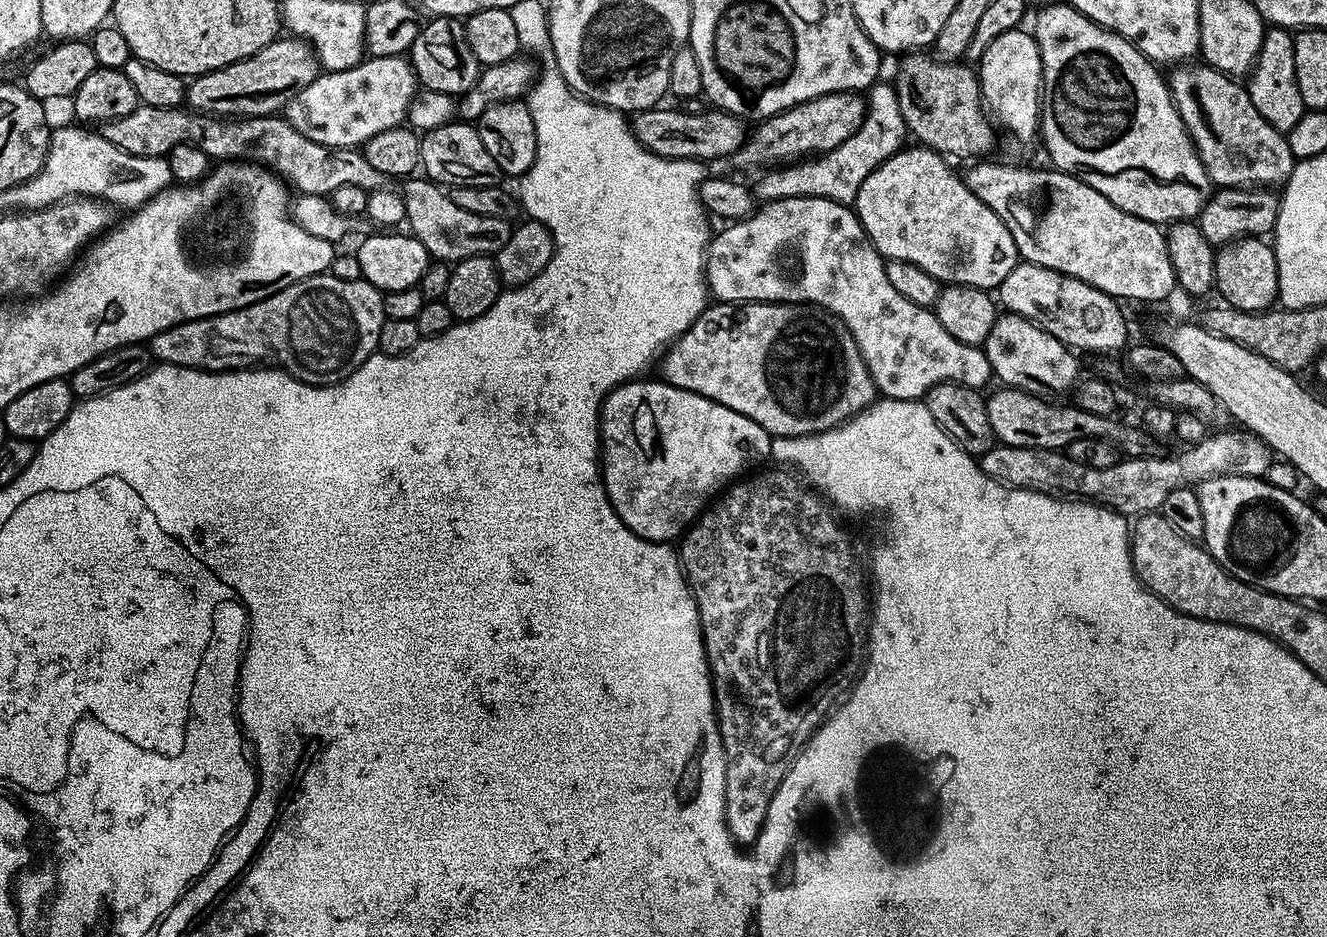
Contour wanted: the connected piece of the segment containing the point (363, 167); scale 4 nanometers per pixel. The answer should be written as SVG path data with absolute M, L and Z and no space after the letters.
M140 104L130 114L103 125L102 134L106 138L106 142L114 142L114 146L126 150L126 154L135 156L167 157L168 153L174 150L174 146L189 143L198 146L198 150L202 150L216 162L263 164L265 168L275 172L281 180L291 185L297 193L305 196L327 197L334 190L338 190L338 186L362 186L371 190L381 187L386 180L383 174L374 170L374 166L370 166L370 162L366 162L363 151L356 148L327 148L325 144L310 142L310 138L306 138L306 134L298 134L298 130L294 130L294 126L290 126L287 118L280 114L221 118L215 114L201 114L185 110L183 107L159 108Z

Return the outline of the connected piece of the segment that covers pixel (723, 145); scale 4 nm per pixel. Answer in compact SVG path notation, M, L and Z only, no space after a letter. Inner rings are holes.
M657 106L646 112L635 113L630 120L632 132L642 147L662 158L709 162L708 160L716 160L719 156L731 158L744 145L746 124L738 116L731 116L730 113L719 110L712 110L712 113L709 111L703 115L690 114L676 106L664 107Z

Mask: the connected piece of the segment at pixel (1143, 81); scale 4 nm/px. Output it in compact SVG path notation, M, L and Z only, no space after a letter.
M1050 2L1035 14L1037 16L1034 35L1042 58L1042 78L1044 79L1038 136L1041 141L1044 139L1044 148L1048 151L1049 158L1052 159L1051 167L1057 172L1076 176L1082 182L1086 182L1086 186L1098 190L1098 194L1110 198L1110 202L1114 202L1114 206L1118 206L1118 210L1126 210L1126 214L1134 214L1151 224L1171 226L1180 220L1195 221L1199 217L1200 211L1206 206L1209 196L1212 195L1214 185L1211 178L1208 177L1208 171L1205 170L1198 158L1190 134L1176 109L1176 103L1172 101L1172 89L1169 81L1165 77L1164 80L1160 77L1161 69L1152 61L1147 60L1132 41L1094 23L1090 18L1086 18L1086 14L1074 10L1067 2L1060 2L1060 4Z

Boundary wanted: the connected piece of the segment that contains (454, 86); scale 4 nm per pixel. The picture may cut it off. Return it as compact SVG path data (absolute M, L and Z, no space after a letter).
M437 16L429 19L427 23L421 27L410 49L412 71L416 73L417 81L427 91L441 92L459 98L476 85L482 66L476 61L466 42L464 26L459 19Z

